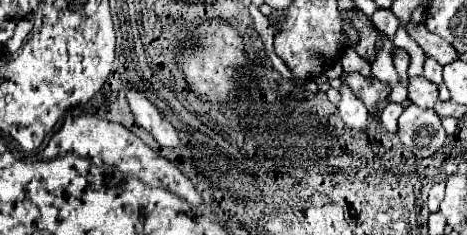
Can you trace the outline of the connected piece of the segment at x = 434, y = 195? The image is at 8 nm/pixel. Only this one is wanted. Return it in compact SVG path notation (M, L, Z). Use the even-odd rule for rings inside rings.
M441 181L441 183L435 183L433 187L431 187L431 191L429 191L429 211L439 211L439 203L443 201L443 197L445 197L445 181Z

